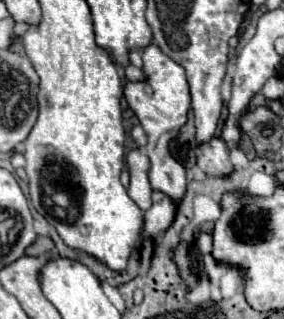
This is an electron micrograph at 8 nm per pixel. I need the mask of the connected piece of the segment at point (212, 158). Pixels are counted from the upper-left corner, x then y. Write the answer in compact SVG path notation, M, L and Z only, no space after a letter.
M211 138L207 144L197 146L197 166L209 176L227 176L233 172L229 148L221 138Z

